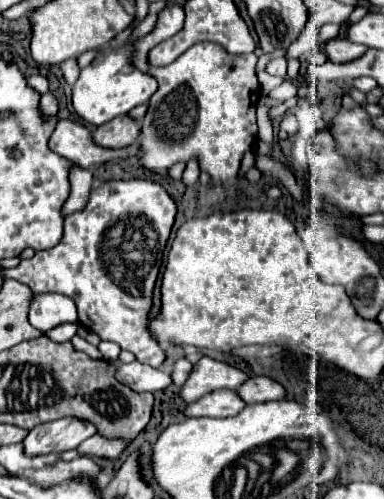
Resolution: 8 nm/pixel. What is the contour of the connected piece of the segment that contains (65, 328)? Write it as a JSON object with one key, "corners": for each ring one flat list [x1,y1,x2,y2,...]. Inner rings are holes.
{"corners":[[61,323,53,329,49,329,45,335,53,341,69,341,77,333,77,327,79,327,77,323]]}

